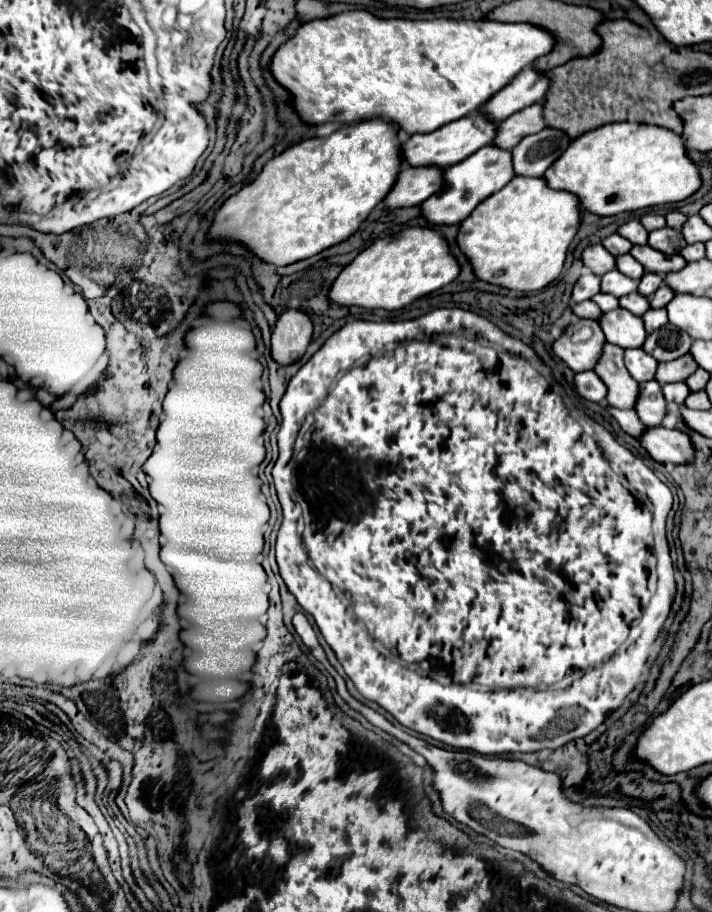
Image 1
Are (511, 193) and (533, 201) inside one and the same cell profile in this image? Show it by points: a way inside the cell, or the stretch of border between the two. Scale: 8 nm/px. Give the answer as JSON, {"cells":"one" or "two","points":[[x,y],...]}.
{"cells":"one","points":[[521,202]]}

